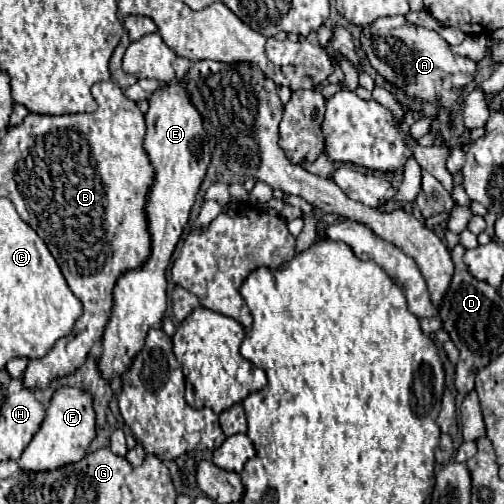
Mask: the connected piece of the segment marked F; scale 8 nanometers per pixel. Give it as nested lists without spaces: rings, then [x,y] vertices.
[[[59,387],[47,407],[41,429],[19,457],[23,471],[49,471],[67,463],[75,463],[85,457],[91,441],[97,435],[97,421],[93,409],[93,395],[85,387]]]

